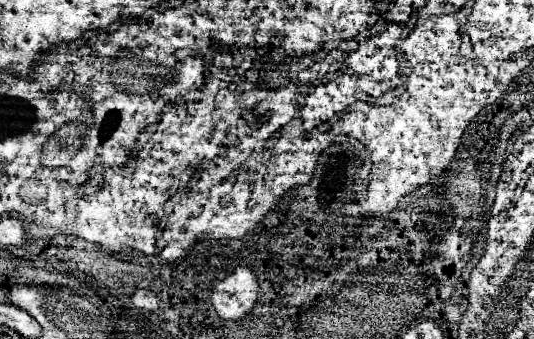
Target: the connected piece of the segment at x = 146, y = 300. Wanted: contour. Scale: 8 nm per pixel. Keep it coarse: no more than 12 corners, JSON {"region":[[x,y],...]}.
{"region":[[138,289],[132,303],[144,311],[158,309],[158,297],[150,289]]}

